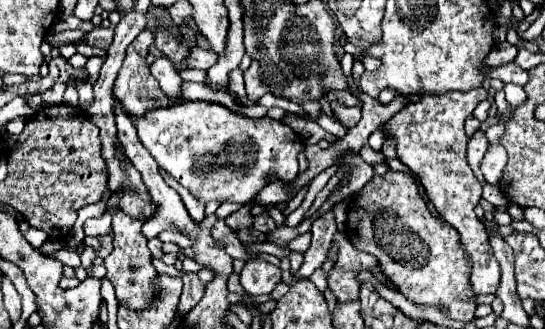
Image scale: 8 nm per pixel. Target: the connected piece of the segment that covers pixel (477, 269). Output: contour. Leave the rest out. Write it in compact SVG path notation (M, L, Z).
M482 87L468 93L444 93L440 97L422 95L418 103L406 105L402 111L380 125L384 131L384 139L394 139L398 159L408 165L414 175L420 177L434 207L460 233L462 245L472 259L470 281L476 295L494 293L500 281L500 267L492 255L486 227L474 213L474 207L482 199L482 183L476 179L466 163L468 137L464 133L464 121L484 99L488 99L488 91Z

